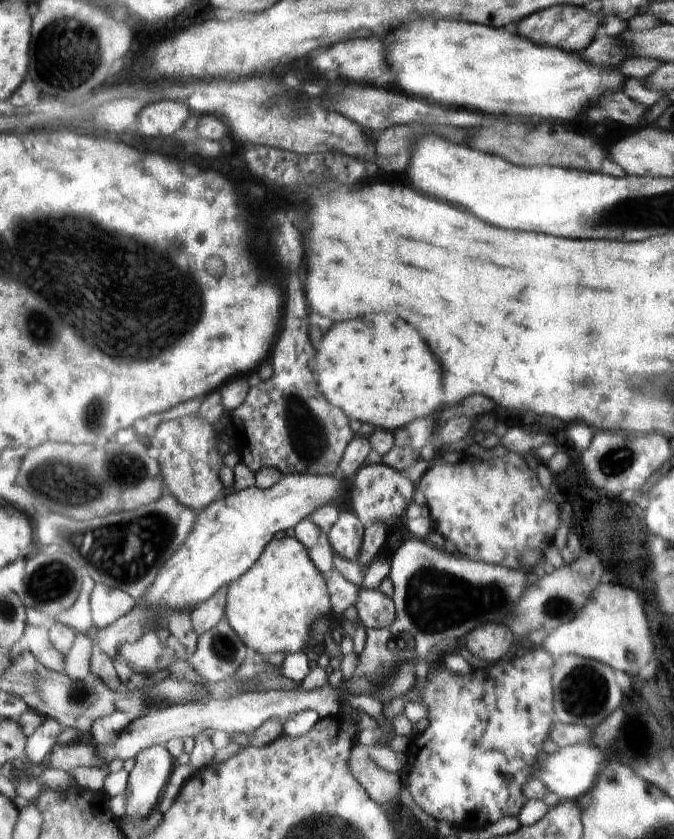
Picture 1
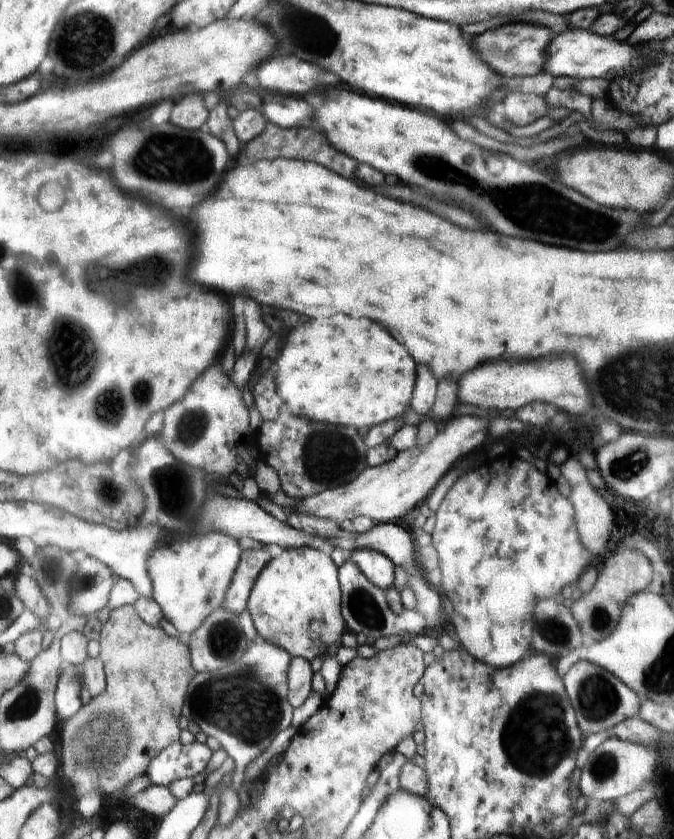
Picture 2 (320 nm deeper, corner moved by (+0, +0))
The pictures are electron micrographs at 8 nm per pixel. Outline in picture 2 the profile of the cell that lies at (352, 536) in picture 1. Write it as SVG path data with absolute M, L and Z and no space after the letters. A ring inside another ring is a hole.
M358 548L349 553L349 559L382 591L393 587L395 564L386 555L370 548Z

